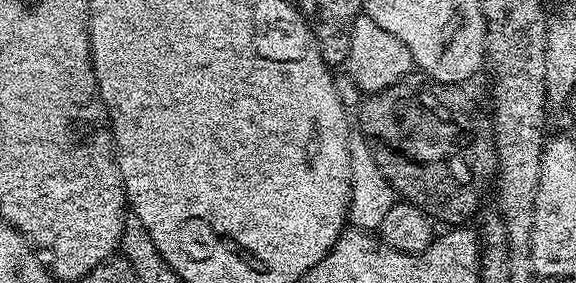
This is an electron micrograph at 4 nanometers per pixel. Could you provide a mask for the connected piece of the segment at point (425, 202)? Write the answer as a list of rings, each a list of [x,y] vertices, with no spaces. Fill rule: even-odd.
[[[406,77],[399,80],[395,85],[391,85],[387,89],[377,92],[375,95],[368,96],[360,104],[361,111],[361,131],[370,144],[374,155],[377,157],[377,163],[383,169],[383,177],[387,177],[387,181],[392,185],[394,192],[404,201],[421,207],[426,214],[433,216],[438,222],[443,221],[445,225],[461,225],[469,221],[469,217],[476,213],[485,193],[487,185],[494,182],[497,175],[497,147],[494,143],[494,131],[490,120],[485,117],[484,113],[477,108],[477,103],[471,96],[465,92],[460,86],[452,83],[440,83],[428,77],[420,77],[421,79],[413,79],[414,77]]]

